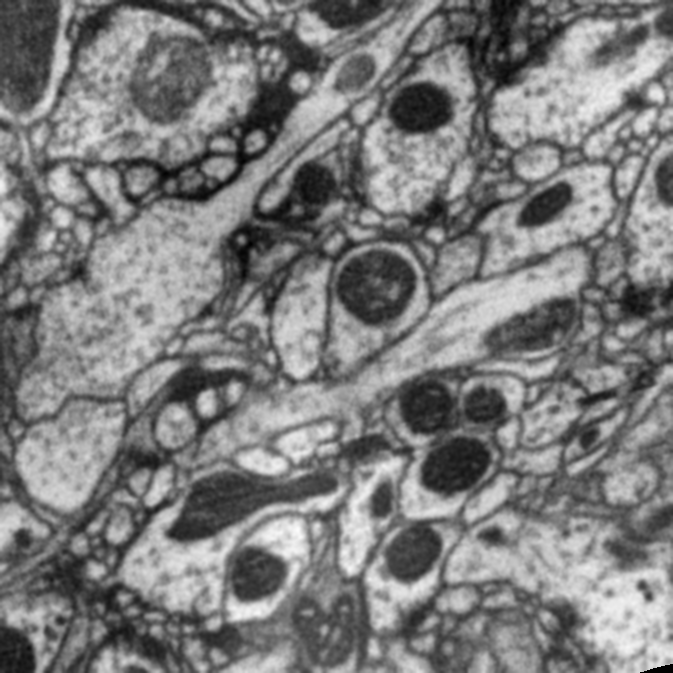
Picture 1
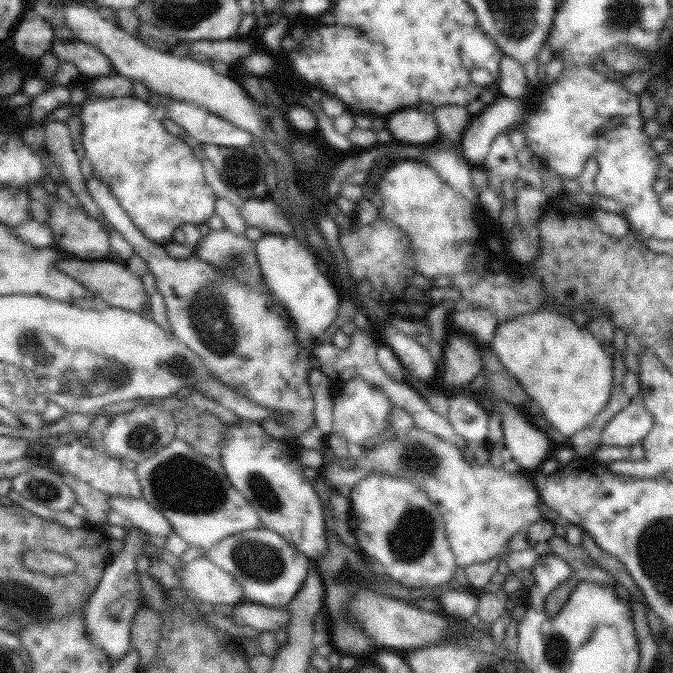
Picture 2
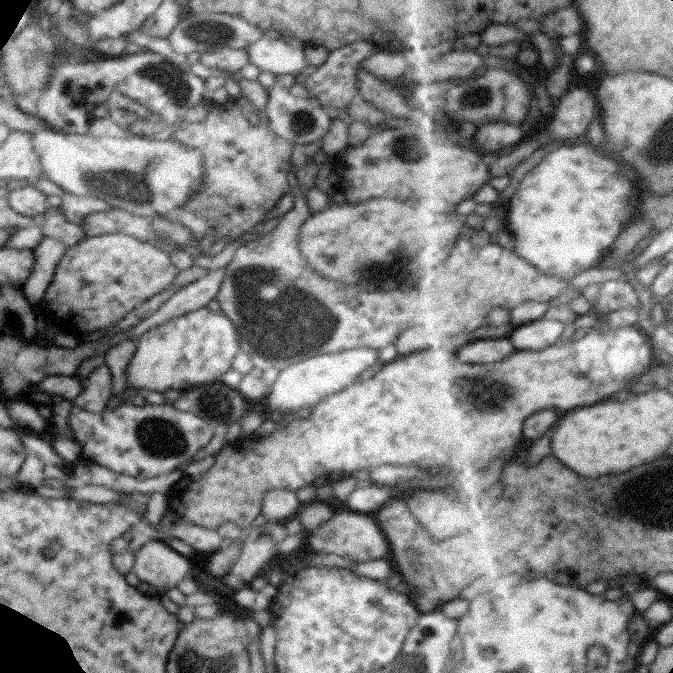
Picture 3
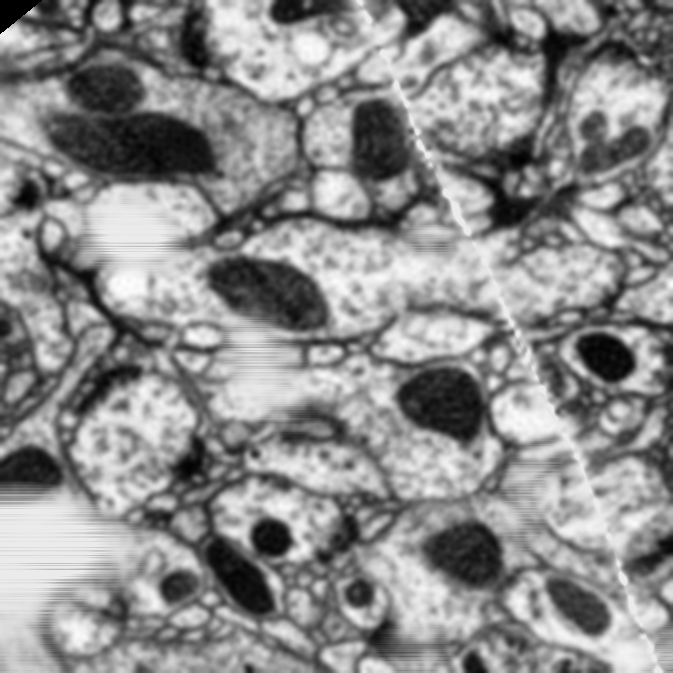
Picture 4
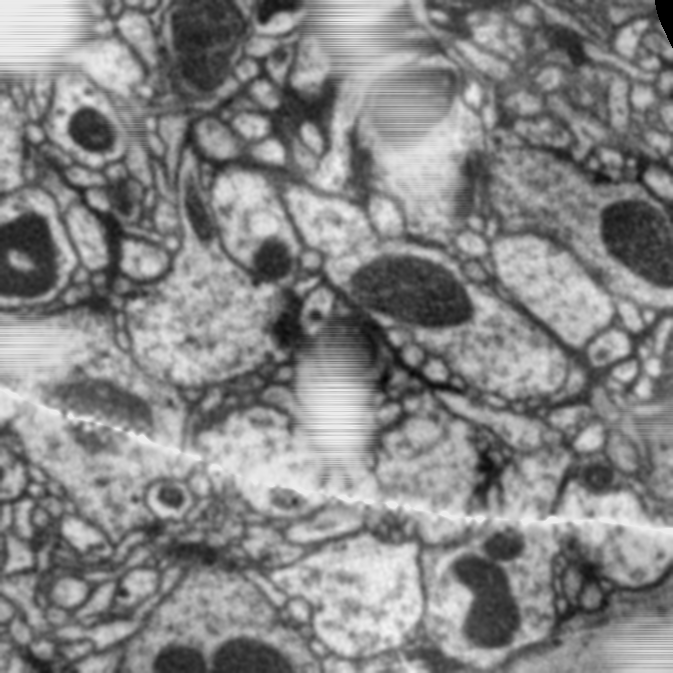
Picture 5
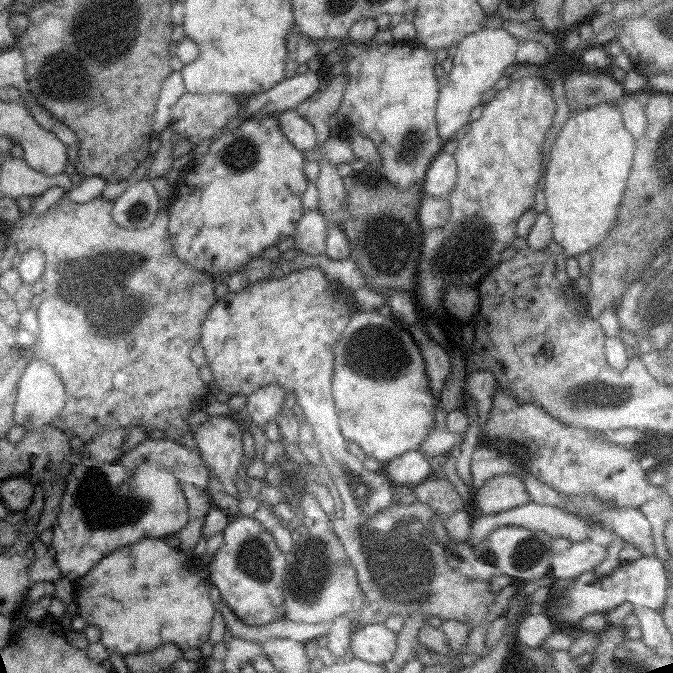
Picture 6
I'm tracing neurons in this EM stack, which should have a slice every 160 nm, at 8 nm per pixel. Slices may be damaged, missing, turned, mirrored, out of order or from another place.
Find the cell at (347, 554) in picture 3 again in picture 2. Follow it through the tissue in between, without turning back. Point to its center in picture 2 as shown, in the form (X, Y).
(413, 126)

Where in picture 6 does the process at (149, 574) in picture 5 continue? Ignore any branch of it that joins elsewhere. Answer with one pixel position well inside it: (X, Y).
(44, 150)

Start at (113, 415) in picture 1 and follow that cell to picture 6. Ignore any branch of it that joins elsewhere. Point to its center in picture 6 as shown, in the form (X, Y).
(588, 169)

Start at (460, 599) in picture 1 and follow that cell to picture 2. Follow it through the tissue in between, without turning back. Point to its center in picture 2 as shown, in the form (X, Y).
(264, 618)

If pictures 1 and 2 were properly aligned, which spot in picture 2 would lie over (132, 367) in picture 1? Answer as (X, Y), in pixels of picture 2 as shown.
(477, 308)

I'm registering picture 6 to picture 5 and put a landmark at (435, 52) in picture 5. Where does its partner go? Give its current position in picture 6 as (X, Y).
(614, 429)

